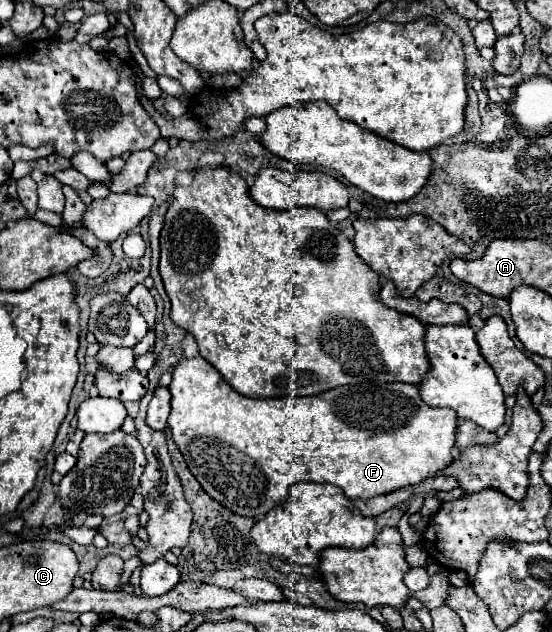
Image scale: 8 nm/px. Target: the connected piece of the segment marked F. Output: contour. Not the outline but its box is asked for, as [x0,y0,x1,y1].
[168,358,458,518]

